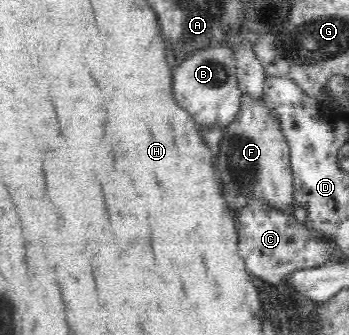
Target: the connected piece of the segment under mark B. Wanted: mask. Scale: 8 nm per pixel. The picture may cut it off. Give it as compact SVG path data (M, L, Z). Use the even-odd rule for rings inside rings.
M211 45L191 51L177 67L173 68L172 88L174 98L191 114L197 126L211 124L230 126L240 110L241 92L236 76L236 59L233 50L224 45Z

